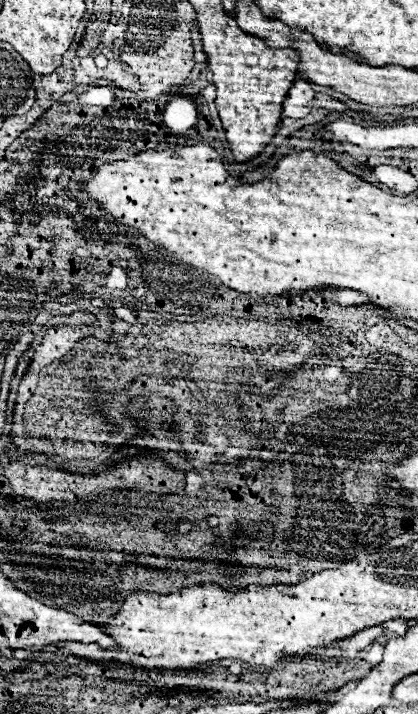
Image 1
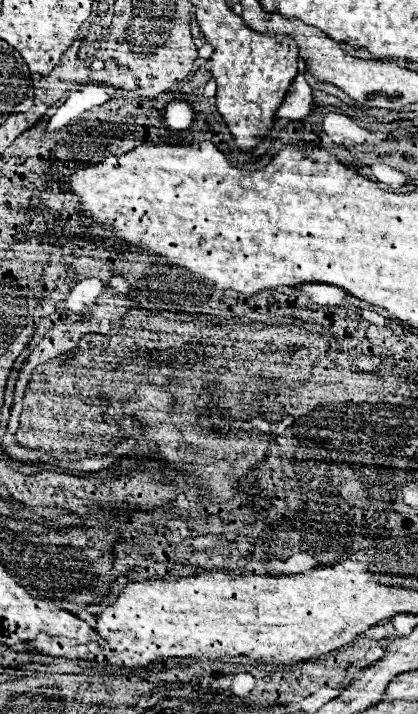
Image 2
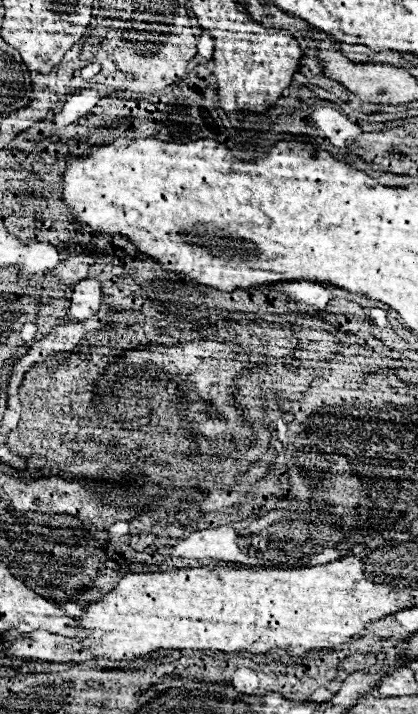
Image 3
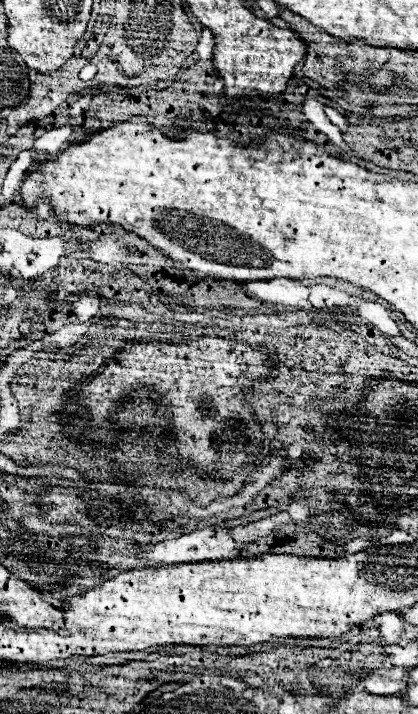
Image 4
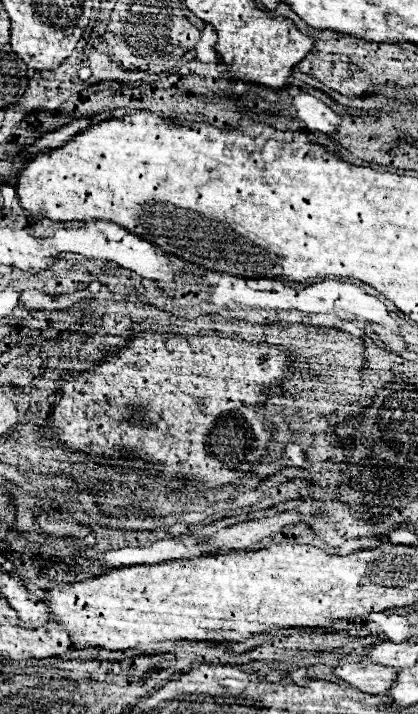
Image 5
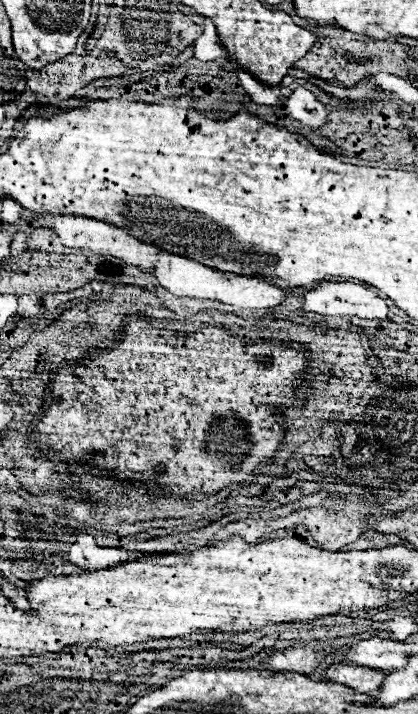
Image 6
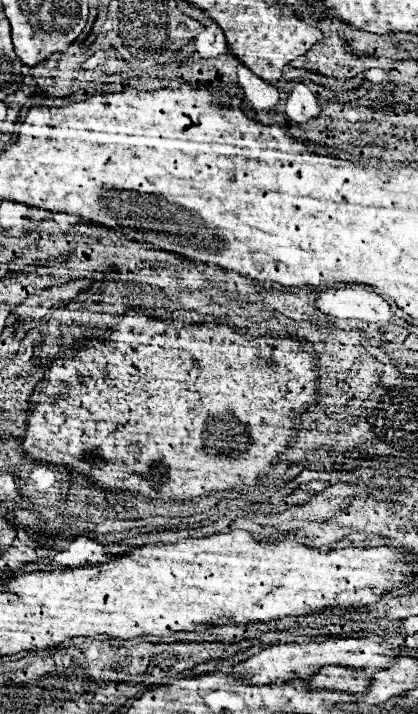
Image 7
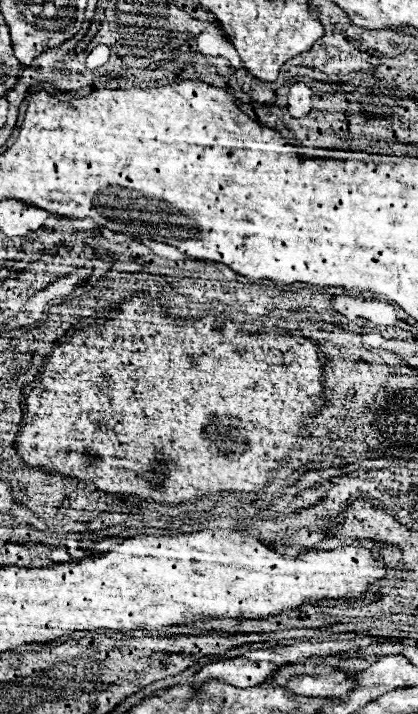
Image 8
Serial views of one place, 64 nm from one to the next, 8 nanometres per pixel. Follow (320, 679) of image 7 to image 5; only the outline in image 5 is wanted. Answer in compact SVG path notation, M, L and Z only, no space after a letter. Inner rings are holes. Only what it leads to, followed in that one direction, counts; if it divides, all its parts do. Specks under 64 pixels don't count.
M340 664L336 676L350 682L354 688L368 692L368 694L386 694L388 688L396 682L398 670L378 664Z

